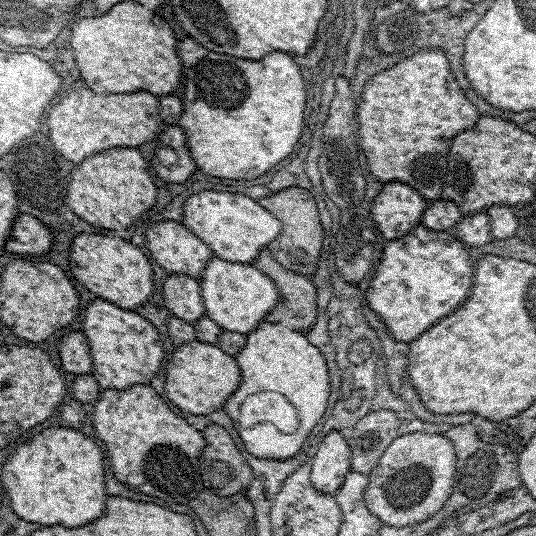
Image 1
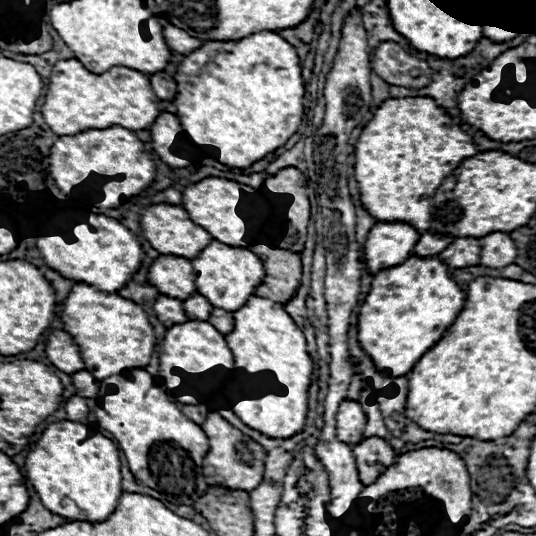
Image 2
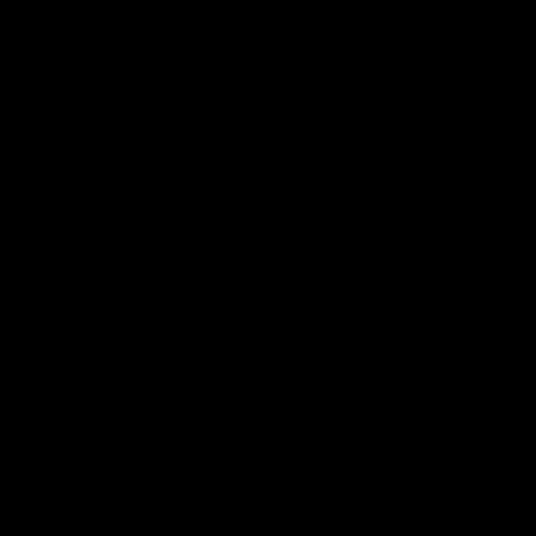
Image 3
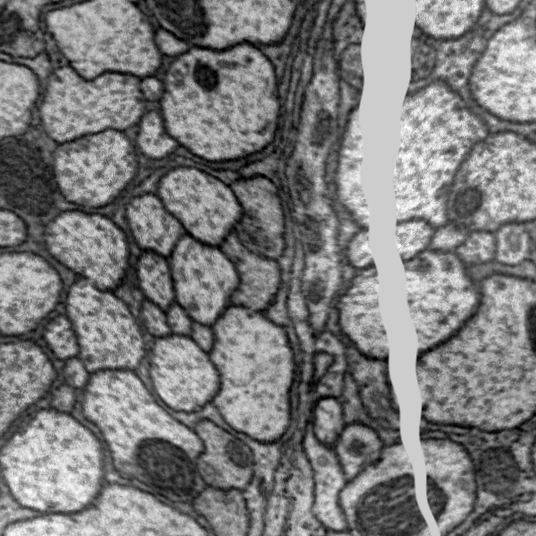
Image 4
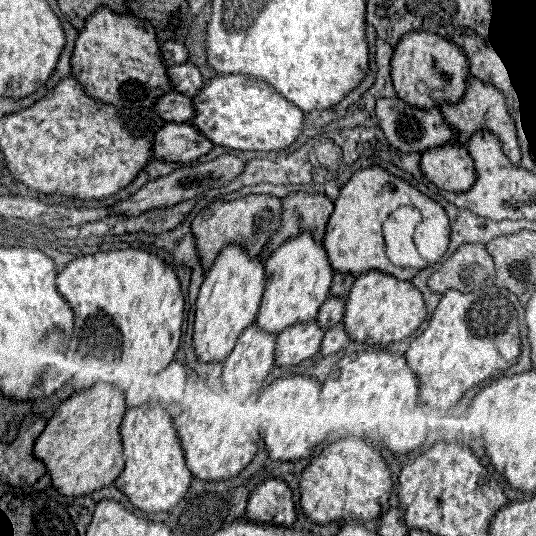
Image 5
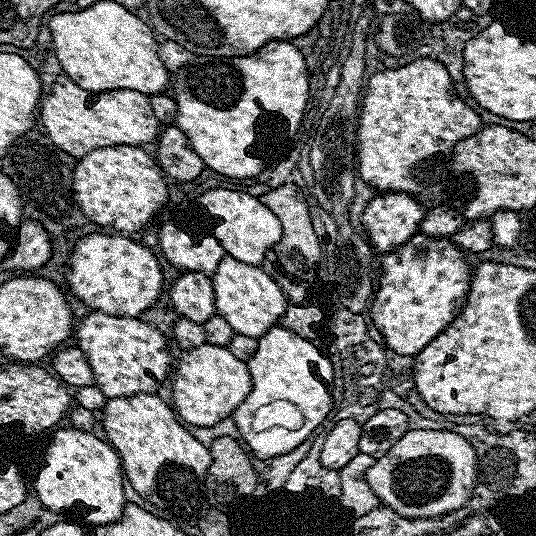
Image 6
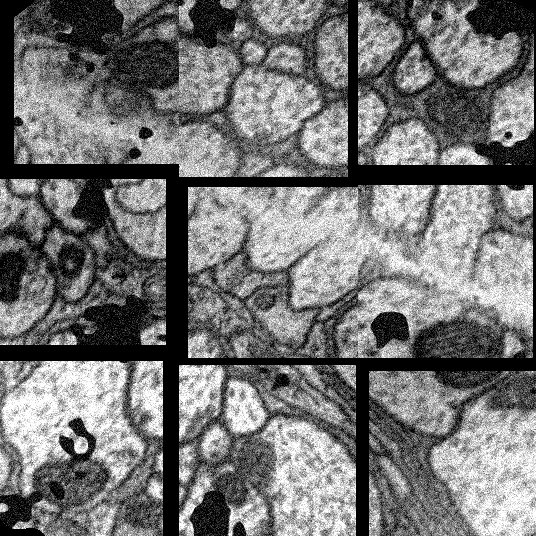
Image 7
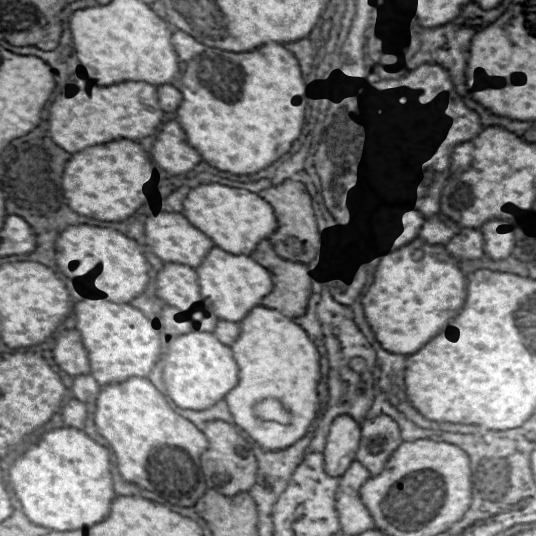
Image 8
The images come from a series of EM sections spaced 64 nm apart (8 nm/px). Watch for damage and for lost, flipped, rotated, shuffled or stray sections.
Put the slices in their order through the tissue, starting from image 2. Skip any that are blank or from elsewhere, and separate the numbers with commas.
2, 4, 8, 6, 1, 7, 5

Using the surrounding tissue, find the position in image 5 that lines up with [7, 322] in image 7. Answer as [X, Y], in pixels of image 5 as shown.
[415, 46]

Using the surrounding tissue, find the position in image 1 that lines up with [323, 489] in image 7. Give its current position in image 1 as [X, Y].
[411, 105]

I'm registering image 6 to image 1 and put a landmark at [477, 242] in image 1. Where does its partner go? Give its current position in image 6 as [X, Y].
[479, 244]

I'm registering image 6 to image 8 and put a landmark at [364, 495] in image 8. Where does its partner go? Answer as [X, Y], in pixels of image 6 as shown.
[363, 477]

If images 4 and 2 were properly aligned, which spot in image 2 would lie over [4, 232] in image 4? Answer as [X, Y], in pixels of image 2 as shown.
[0, 235]

